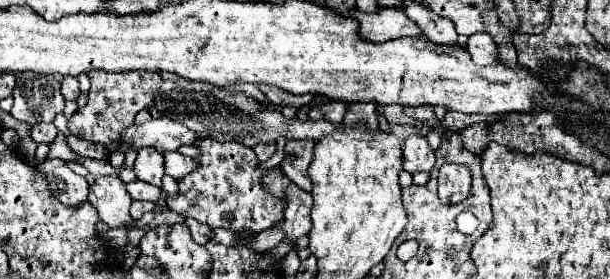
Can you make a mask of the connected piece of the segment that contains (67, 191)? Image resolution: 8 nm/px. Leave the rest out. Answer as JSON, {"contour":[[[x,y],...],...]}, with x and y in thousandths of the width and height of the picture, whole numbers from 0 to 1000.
{"contour":[[[108,591],[98,599],[95,634],[75,634],[75,642],[79,642],[79,685],[85,685],[85,699],[108,742],[128,742],[144,713],[141,642],[118,620]]]}

